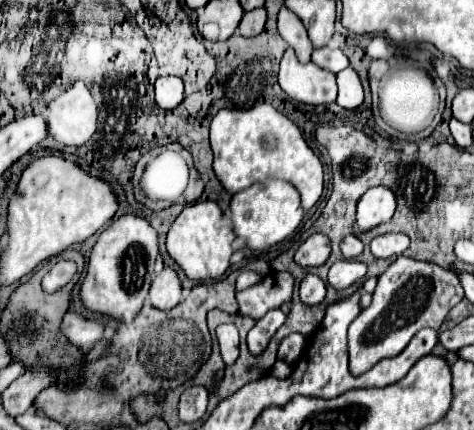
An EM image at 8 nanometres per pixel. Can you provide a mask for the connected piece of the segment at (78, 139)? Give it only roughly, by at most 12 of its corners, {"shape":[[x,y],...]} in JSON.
{"shape":[[83,81],[55,97],[47,135],[83,145],[97,129],[97,107]]}

